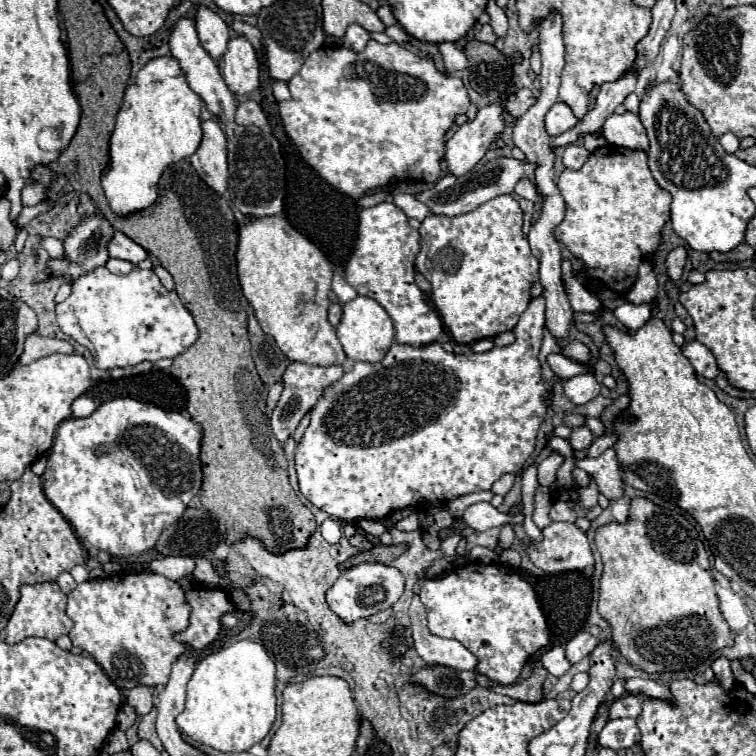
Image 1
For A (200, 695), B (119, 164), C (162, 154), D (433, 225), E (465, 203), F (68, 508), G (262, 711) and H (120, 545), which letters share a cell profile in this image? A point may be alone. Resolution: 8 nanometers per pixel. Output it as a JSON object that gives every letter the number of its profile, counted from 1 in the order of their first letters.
{"A":1,"B":2,"C":2,"D":3,"E":4,"F":5,"G":1,"H":5}

